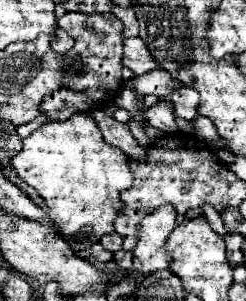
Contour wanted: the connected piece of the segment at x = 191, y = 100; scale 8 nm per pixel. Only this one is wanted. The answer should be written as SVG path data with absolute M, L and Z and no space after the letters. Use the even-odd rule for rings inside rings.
M179 88L175 90L169 100L175 104L175 116L183 118L183 120L195 120L199 116L197 112L197 104L199 104L199 96L195 88Z

